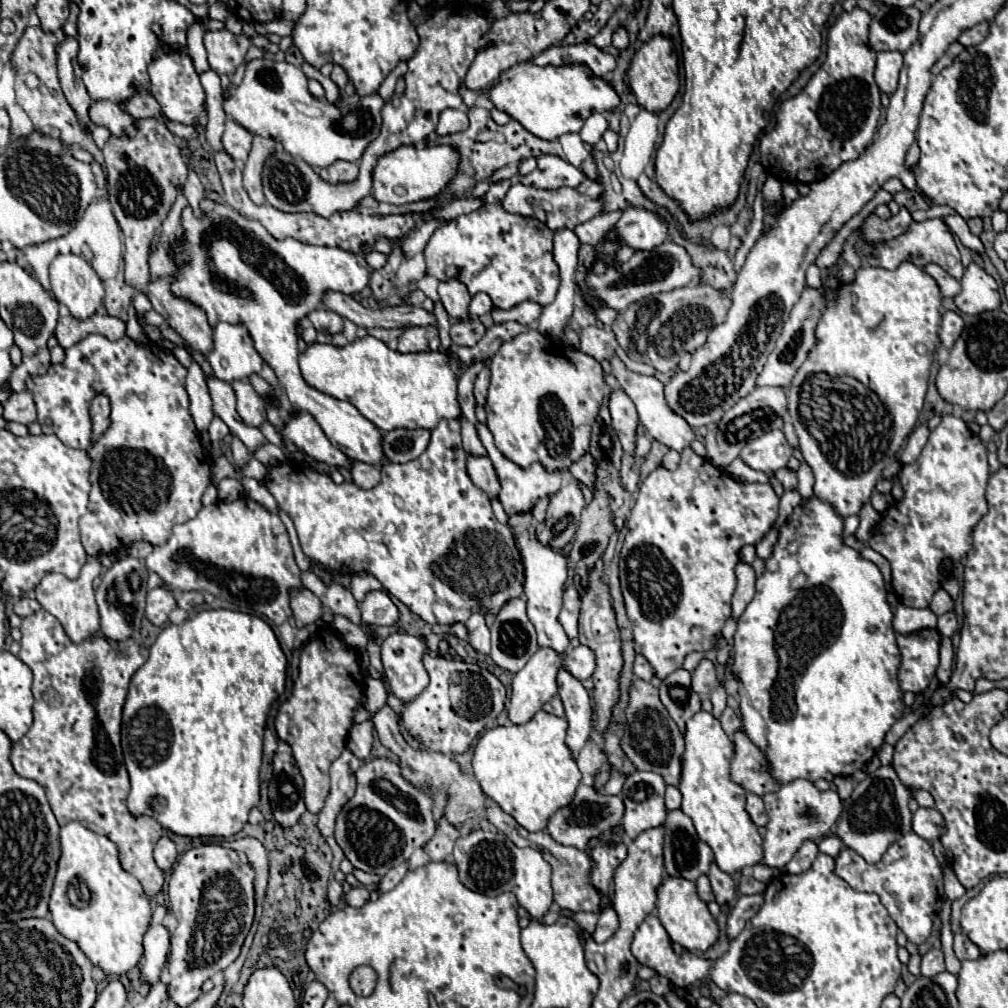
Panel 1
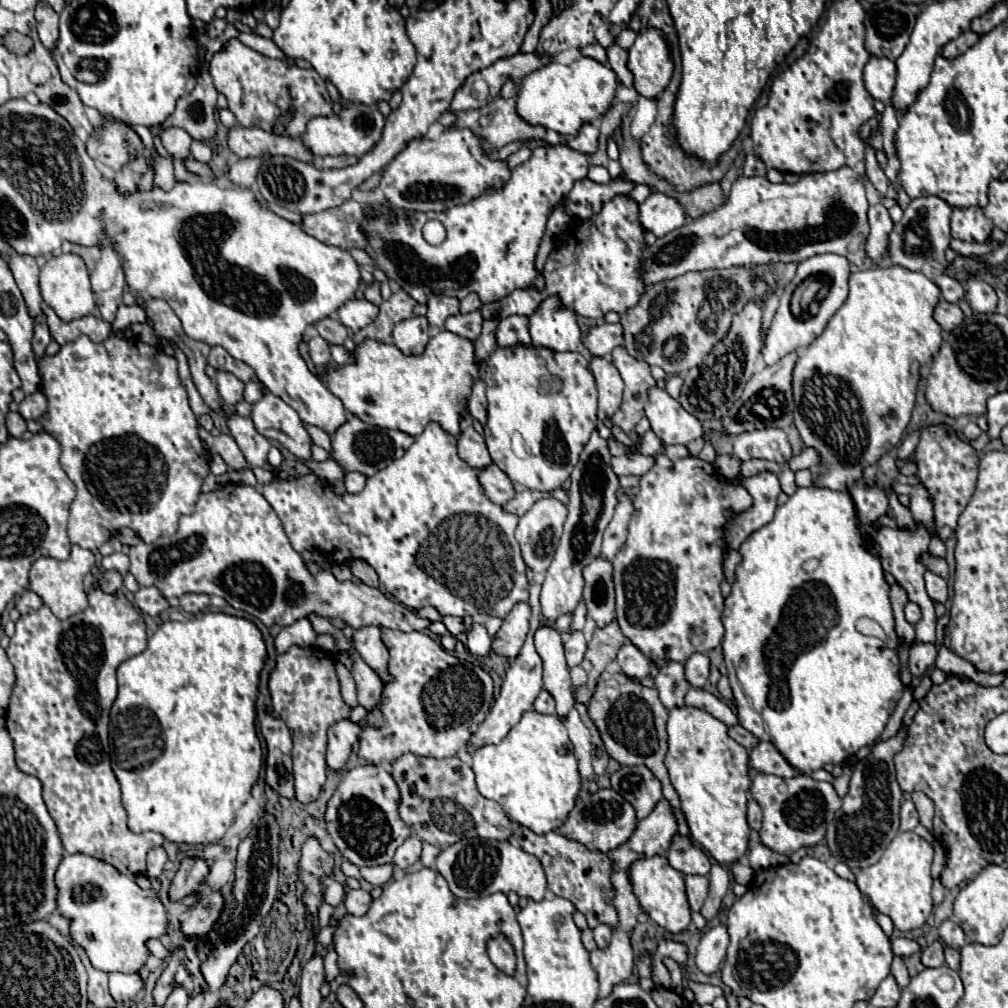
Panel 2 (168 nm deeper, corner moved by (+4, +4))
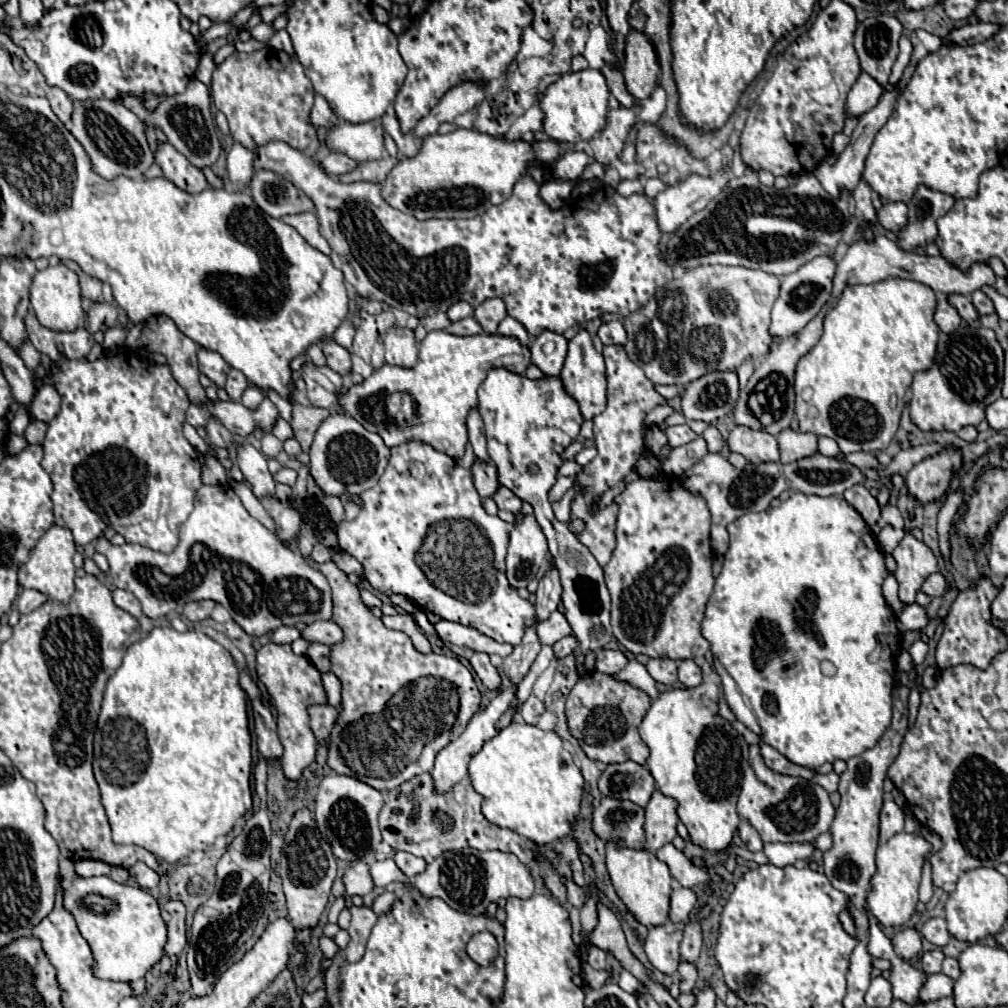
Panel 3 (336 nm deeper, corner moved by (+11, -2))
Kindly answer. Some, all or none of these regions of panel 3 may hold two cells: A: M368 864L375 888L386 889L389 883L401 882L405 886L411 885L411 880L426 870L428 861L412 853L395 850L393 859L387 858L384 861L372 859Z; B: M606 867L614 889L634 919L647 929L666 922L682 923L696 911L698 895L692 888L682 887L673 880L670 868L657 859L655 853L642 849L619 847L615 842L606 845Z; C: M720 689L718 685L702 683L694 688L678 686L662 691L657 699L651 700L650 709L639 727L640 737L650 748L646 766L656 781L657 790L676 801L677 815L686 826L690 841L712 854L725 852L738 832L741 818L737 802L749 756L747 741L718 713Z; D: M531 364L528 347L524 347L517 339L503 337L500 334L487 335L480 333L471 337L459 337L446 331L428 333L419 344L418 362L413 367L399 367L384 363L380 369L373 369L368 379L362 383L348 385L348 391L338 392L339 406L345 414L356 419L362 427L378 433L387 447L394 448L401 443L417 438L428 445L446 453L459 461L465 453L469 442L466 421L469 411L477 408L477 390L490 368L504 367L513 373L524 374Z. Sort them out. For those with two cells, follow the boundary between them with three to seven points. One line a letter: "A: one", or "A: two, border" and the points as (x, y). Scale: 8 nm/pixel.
A: two, border (393, 858), (397, 867), (410, 880)
B: two, border (673, 880), (669, 897), (669, 921)
C: one
D: one

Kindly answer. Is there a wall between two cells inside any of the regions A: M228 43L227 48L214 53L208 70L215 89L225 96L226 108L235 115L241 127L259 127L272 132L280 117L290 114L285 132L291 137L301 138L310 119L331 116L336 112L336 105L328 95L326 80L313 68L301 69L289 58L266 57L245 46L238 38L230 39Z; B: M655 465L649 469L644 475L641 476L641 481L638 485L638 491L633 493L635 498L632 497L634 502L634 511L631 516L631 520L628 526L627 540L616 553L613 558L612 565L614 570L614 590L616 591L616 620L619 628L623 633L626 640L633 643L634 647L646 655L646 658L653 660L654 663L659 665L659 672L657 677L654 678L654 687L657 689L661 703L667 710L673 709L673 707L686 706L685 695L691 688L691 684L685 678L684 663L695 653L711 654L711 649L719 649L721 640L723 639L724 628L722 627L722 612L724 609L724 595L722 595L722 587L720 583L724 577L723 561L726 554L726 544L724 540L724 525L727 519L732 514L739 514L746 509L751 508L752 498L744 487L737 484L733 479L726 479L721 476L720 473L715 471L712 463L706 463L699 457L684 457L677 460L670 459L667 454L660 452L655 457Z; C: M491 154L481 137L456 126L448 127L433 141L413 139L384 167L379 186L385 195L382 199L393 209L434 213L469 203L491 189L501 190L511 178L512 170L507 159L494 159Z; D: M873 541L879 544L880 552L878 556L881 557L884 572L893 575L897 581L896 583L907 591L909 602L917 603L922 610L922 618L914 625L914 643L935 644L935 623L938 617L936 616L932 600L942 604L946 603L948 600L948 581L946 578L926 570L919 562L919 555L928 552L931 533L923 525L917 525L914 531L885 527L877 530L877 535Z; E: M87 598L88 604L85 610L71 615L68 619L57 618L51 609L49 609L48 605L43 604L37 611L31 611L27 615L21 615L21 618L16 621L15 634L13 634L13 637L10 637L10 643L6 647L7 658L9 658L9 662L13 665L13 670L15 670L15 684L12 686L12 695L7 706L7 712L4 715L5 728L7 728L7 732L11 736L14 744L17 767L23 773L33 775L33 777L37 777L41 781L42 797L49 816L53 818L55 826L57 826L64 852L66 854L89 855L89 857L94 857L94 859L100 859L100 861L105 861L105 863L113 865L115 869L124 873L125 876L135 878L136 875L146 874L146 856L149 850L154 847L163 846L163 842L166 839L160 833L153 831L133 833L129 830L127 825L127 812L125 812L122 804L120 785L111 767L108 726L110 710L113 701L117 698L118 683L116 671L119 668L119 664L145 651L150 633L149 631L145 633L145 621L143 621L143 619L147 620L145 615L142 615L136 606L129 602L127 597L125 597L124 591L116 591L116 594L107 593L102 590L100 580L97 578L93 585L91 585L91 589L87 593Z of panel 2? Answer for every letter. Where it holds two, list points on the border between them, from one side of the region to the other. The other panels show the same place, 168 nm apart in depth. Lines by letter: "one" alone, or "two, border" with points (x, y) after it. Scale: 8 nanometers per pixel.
A: one
B: two, border (683, 664), (680, 661), (667, 659), (659, 666)
C: one
D: two, border (925, 569), (922, 575), (924, 589), (931, 600)
E: one

